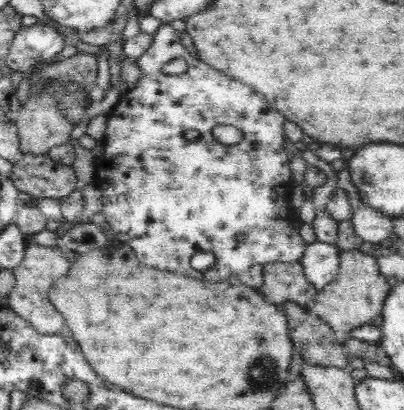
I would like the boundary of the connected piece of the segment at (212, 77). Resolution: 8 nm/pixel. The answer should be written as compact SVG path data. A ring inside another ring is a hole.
M163 23L153 35L154 41L148 47L148 51L136 60L136 66L142 72L142 79L136 83L136 87L121 93L117 105L109 111L108 121L106 123L105 140L103 142L104 153L100 160L96 162L96 179L94 185L100 189L103 197L103 214L106 218L109 231L106 233L112 240L117 240L129 245L144 265L156 267L160 271L174 271L174 273L184 273L188 277L196 277L206 282L221 282L234 277L240 279L248 287L252 287L257 292L261 292L262 283L264 283L264 265L272 261L280 263L290 263L292 261L300 262L307 242L300 237L298 232L299 223L292 218L293 211L288 205L289 192L295 185L290 170L290 153L284 149L284 142L287 138L284 133L284 115L272 108L268 101L254 91L252 87L231 79L228 75L217 71L214 67L207 65L199 58L192 57L192 53L184 47L181 41L180 32L174 30L169 23ZM182 58L188 62L188 70L182 75L166 75L162 73L162 67L174 59ZM216 125L234 125L243 133L243 139L236 145L225 145L218 142L212 136L212 129ZM188 129L196 129L199 136L195 141L186 139L184 133ZM244 233L247 235L247 242L238 243L236 234ZM198 251L208 251L214 253L216 262L213 268L200 272L190 266L190 258Z

